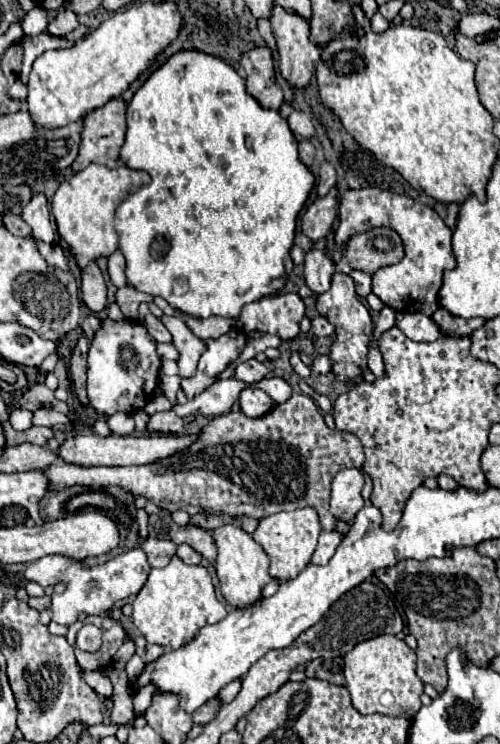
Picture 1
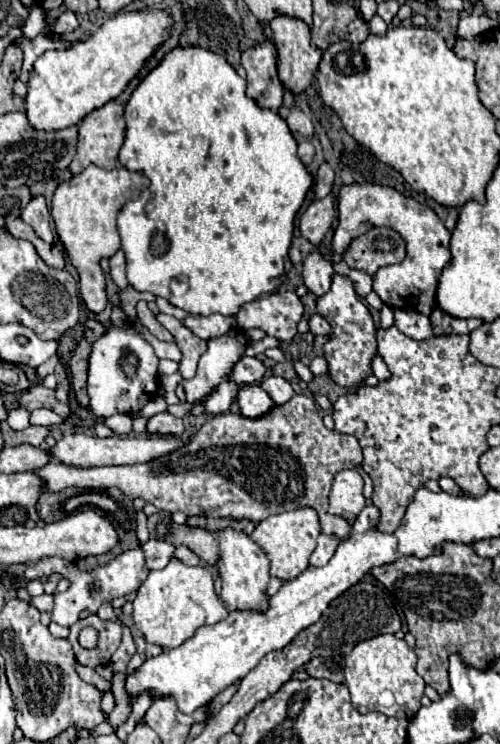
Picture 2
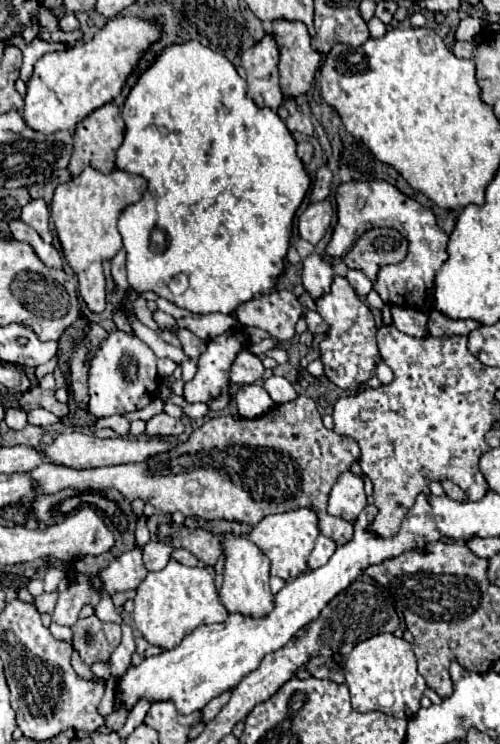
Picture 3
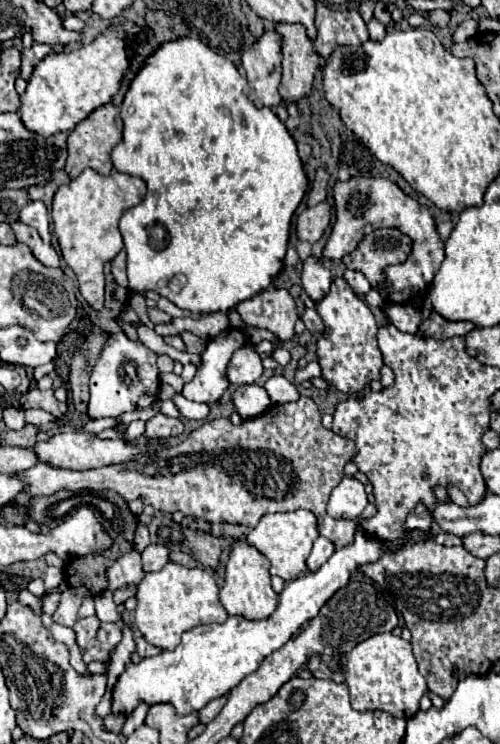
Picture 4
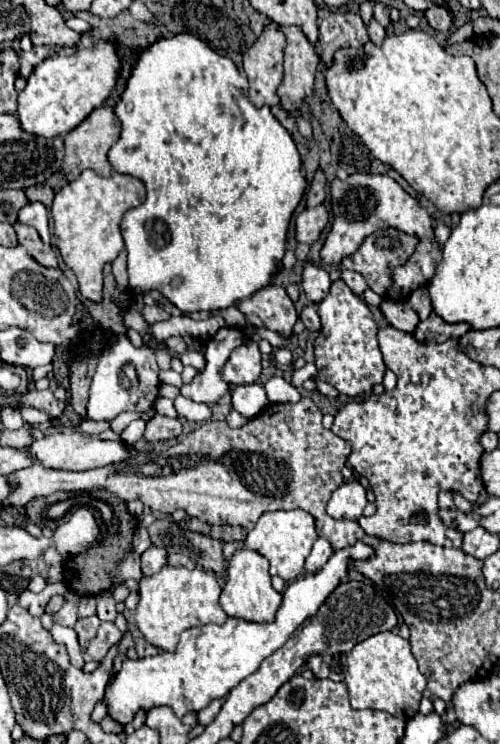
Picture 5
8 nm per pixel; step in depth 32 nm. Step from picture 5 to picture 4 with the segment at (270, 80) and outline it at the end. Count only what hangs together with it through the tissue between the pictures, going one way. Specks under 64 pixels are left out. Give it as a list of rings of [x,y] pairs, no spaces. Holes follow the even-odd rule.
[[[268,30],[252,48],[242,54],[242,66],[250,86],[250,100],[258,108],[276,108],[282,102],[278,92],[280,42],[280,36],[276,36],[274,30]]]

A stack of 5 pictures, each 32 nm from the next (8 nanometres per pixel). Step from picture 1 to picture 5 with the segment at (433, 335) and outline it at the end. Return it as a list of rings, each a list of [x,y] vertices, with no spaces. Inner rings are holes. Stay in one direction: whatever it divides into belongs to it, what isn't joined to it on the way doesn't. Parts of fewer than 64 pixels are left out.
[[[384,300],[382,304],[380,304],[380,310],[382,310],[382,314],[386,316],[386,320],[394,326],[394,328],[398,328],[398,330],[402,330],[402,332],[414,332],[416,330],[416,326],[420,324],[420,318],[418,318],[418,314],[410,308],[410,304],[406,304],[406,302],[396,302],[396,300]]]

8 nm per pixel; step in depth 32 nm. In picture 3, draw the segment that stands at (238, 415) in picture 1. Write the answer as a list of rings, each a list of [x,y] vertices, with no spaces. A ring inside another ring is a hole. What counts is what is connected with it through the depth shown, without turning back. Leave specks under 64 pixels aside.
[[[298,396],[252,420],[234,418],[232,414],[212,418],[194,430],[184,444],[160,456],[152,456],[146,462],[88,470],[44,462],[40,468],[34,468],[30,476],[36,480],[40,494],[54,494],[64,488],[76,488],[80,492],[116,488],[124,498],[142,498],[160,512],[174,514],[180,510],[184,516],[238,520],[252,526],[264,516],[288,512],[294,506],[312,508],[318,514],[320,532],[336,540],[336,544],[344,544],[352,538],[352,522],[330,516],[326,502],[336,476],[358,460],[358,442],[324,428],[316,402],[308,396]]]

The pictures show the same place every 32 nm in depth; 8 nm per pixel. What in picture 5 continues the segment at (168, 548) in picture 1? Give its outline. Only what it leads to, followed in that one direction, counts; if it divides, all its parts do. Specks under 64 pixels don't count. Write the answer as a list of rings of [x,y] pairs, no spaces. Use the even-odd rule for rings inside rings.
[[[150,546],[144,554],[142,554],[142,572],[144,576],[150,576],[150,574],[156,574],[162,570],[162,566],[166,564],[168,560],[168,552],[164,548],[158,548],[158,546]]]

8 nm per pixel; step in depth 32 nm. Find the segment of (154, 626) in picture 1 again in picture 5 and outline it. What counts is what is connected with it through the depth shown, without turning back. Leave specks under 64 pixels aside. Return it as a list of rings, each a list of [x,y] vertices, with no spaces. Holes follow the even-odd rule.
[[[166,564],[158,574],[140,580],[138,584],[140,602],[136,606],[136,624],[150,644],[154,644],[160,650],[174,652],[180,634],[184,630],[202,624],[224,624],[228,616],[218,602],[220,592],[222,588],[212,572],[202,568],[188,570],[184,566]]]

